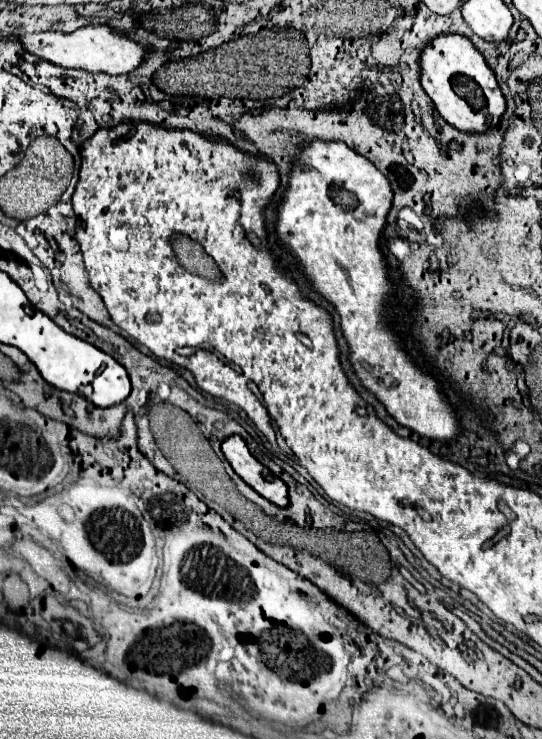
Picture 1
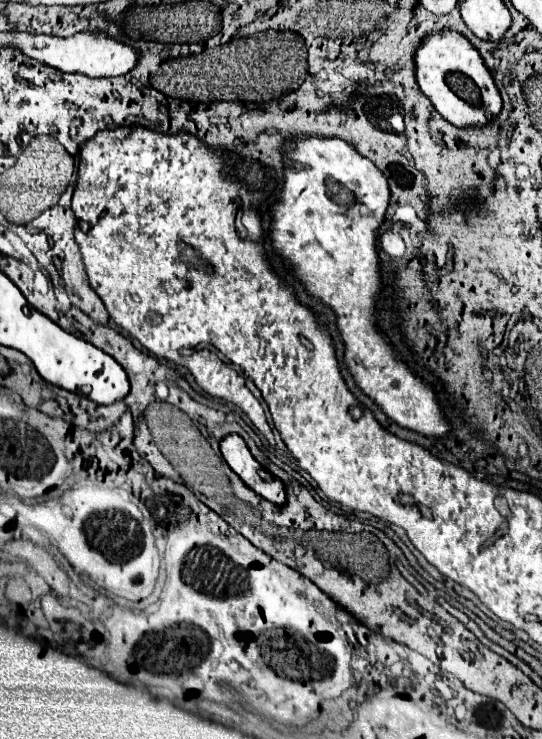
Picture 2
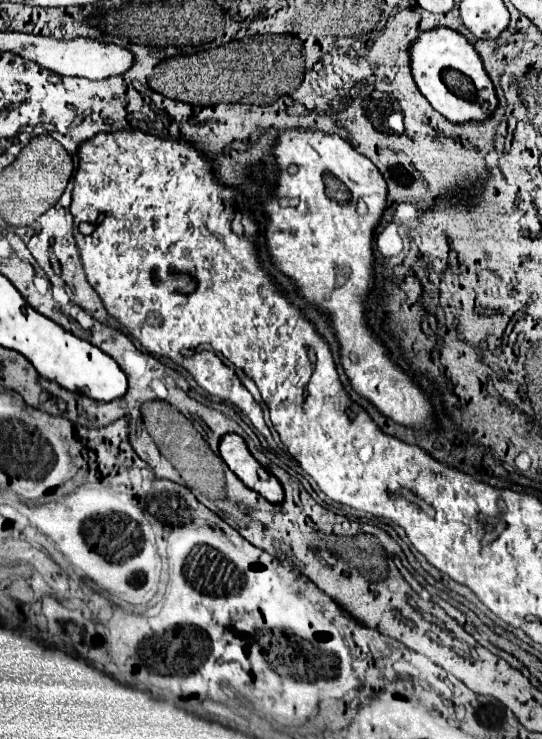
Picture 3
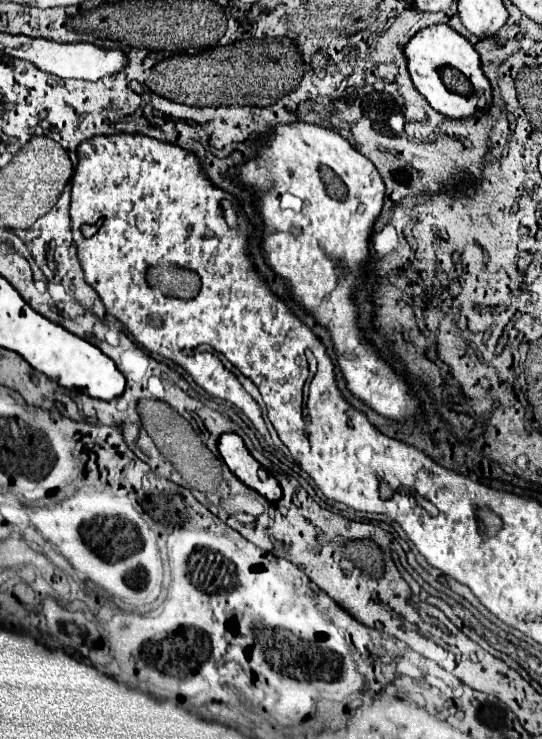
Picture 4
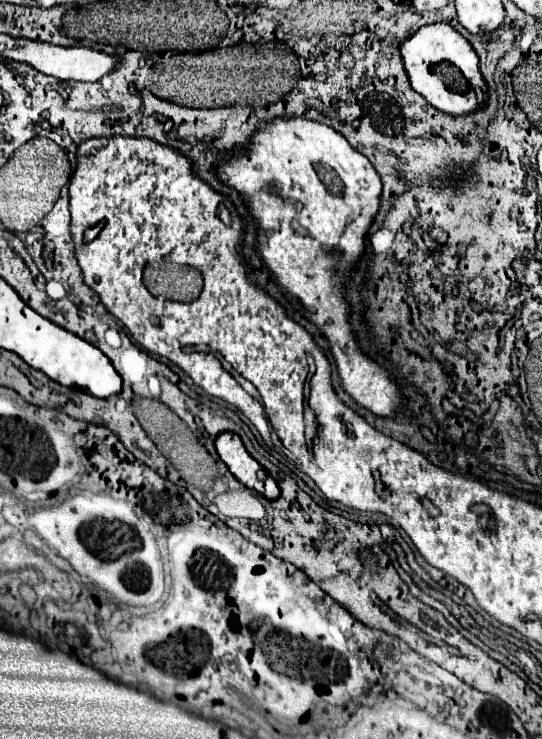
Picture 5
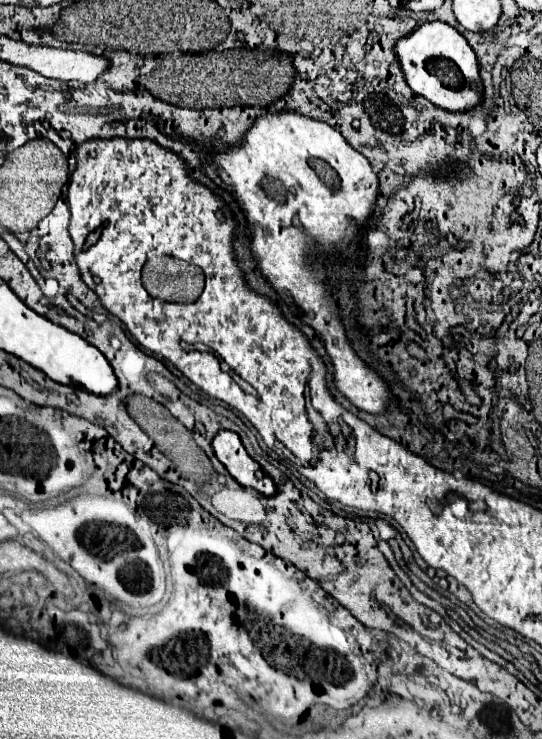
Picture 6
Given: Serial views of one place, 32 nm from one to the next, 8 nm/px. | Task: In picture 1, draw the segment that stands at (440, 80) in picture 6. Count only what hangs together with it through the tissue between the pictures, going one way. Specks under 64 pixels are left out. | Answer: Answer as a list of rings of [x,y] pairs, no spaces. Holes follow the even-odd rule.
[[[440,34],[432,38],[420,54],[420,84],[434,102],[440,116],[464,132],[484,132],[500,122],[506,100],[498,88],[494,72],[474,44],[460,34]]]

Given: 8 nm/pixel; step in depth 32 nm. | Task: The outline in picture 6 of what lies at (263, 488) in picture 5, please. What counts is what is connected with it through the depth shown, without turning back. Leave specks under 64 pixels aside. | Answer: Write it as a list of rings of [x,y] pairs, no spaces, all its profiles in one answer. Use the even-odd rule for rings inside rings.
[[[220,430],[212,440],[212,450],[238,484],[242,484],[246,488],[254,488],[264,496],[276,494],[276,486],[274,486],[272,478],[260,468],[258,462],[254,462],[248,456],[248,452],[244,450],[240,436],[236,432]]]

